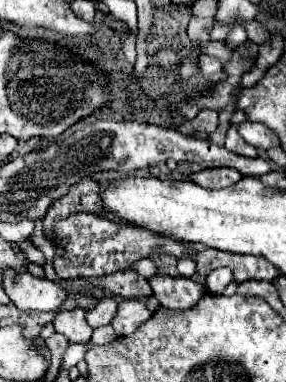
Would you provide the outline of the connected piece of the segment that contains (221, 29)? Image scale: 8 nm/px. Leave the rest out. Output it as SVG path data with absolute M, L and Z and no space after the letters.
M215 20L215 26L213 26L213 30L211 30L211 38L213 38L213 40L225 40L225 36L229 34L233 22L235 22L235 20L231 20L229 24L223 22L223 20Z

